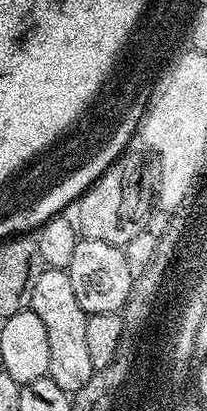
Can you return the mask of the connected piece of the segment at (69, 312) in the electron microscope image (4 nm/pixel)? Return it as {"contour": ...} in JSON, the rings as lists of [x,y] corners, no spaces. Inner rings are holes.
{"contour":[[[44,268],[39,279],[35,279],[35,287],[31,291],[29,308],[39,319],[43,319],[43,327],[47,330],[47,347],[51,347],[51,363],[47,376],[67,394],[74,395],[91,379],[95,371],[91,363],[90,352],[87,351],[86,328],[88,316],[79,307],[79,299],[75,299],[75,290],[71,288],[71,279],[64,269]]]}

